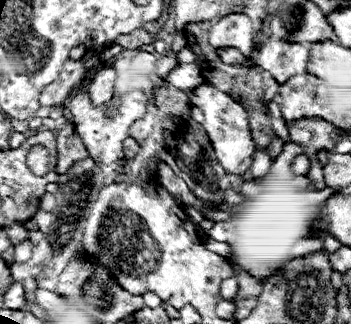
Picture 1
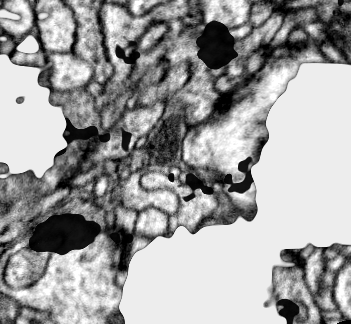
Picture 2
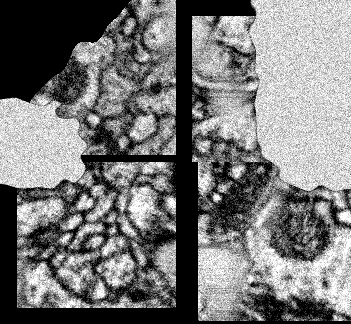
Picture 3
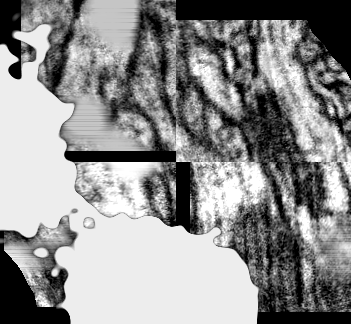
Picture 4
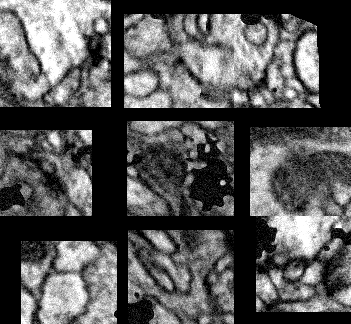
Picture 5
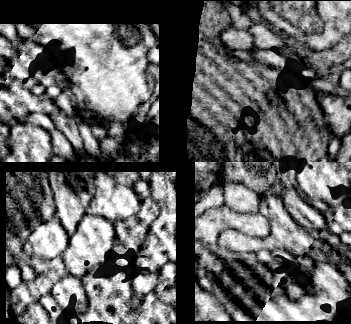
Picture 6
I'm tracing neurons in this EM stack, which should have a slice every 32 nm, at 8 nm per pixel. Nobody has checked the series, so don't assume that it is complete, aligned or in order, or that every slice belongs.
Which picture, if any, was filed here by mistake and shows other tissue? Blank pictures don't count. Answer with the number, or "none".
4

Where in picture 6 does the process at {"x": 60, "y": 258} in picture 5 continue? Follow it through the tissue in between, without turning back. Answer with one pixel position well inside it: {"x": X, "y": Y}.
{"x": 113, "y": 201}

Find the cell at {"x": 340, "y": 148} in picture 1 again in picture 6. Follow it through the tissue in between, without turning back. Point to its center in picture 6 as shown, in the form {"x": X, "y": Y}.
{"x": 145, "y": 284}

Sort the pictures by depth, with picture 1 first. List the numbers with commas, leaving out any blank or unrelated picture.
1, 3, 5, 2, 6

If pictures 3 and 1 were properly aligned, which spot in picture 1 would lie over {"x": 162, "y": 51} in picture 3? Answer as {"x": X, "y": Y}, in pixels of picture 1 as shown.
{"x": 53, "y": 150}

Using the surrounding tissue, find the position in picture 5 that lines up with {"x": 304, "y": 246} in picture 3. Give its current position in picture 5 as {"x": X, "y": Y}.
{"x": 290, "y": 198}

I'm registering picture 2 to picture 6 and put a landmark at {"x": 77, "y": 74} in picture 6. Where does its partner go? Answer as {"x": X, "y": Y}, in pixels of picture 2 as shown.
{"x": 250, "y": 92}

